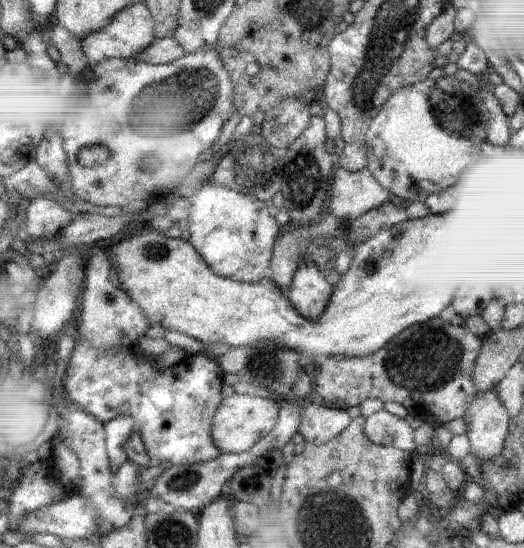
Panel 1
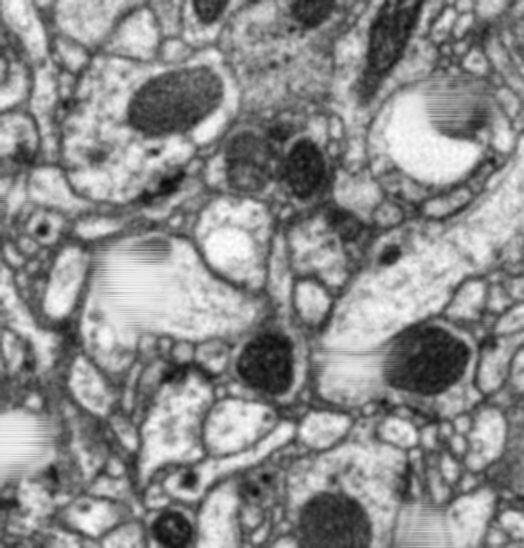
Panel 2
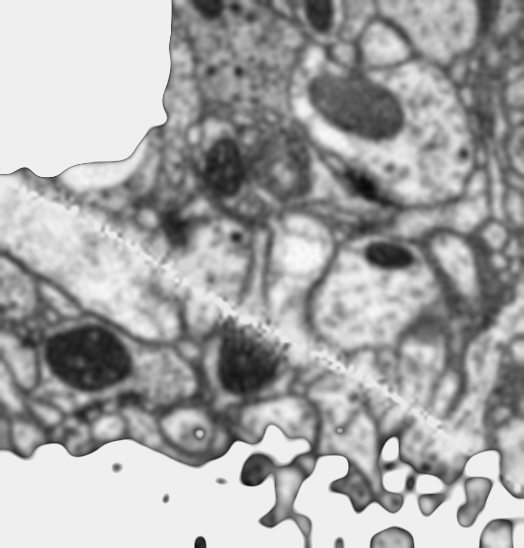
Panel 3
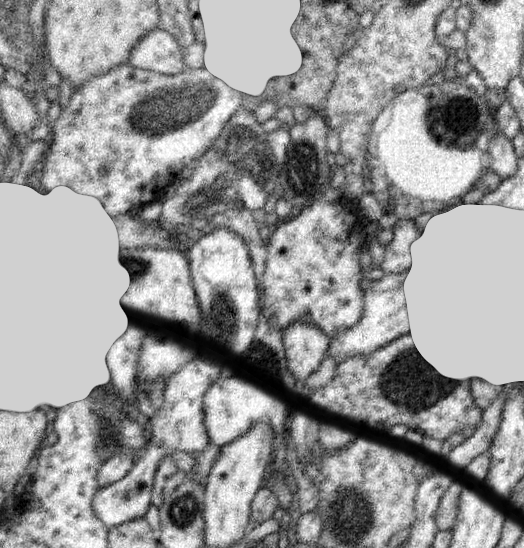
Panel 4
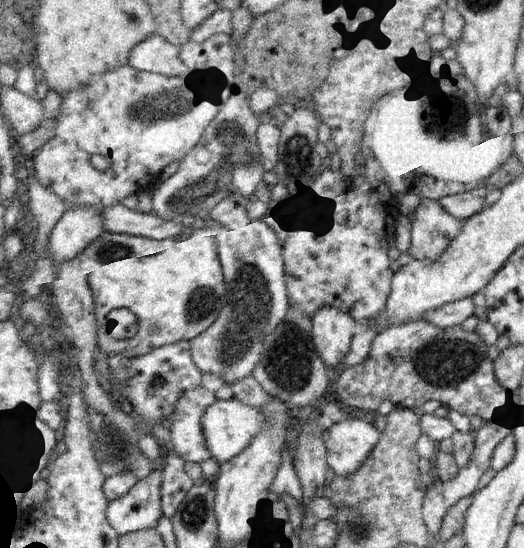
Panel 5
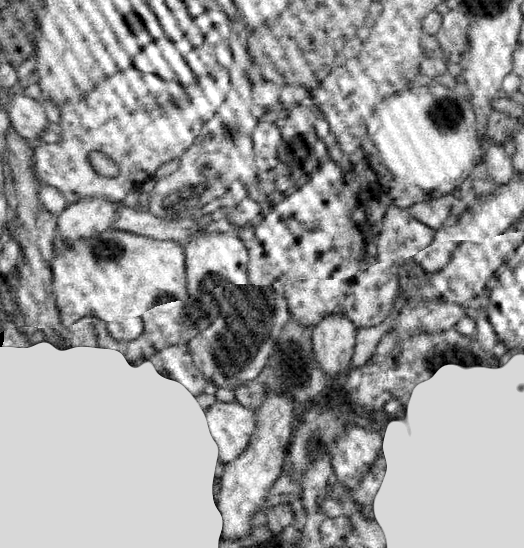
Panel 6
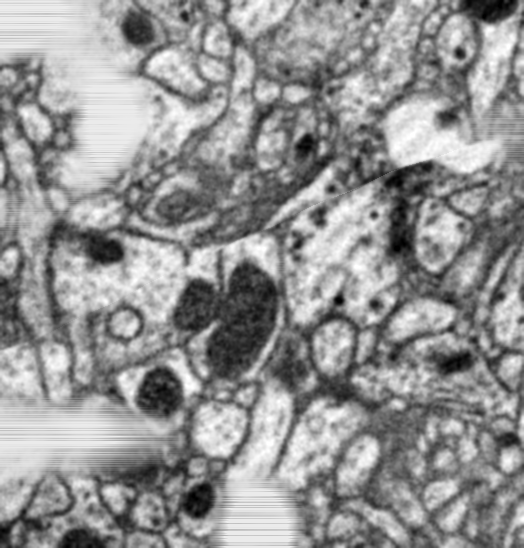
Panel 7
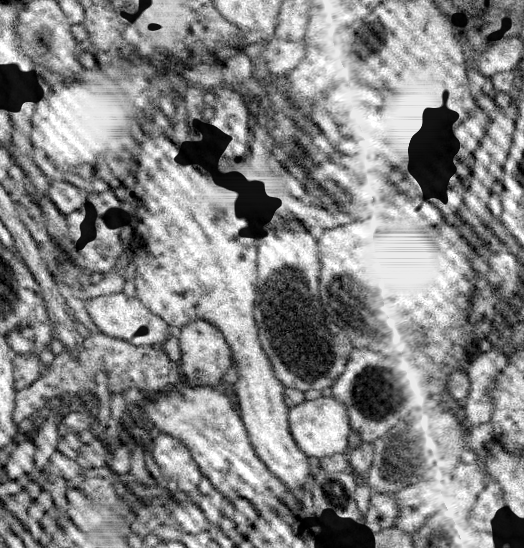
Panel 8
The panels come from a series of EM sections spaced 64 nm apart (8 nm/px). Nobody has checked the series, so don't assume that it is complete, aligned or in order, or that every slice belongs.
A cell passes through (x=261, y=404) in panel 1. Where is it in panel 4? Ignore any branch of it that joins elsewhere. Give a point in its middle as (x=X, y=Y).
(x=233, y=407)

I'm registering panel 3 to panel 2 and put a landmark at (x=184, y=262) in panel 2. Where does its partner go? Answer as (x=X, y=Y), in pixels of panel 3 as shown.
(x=347, y=267)

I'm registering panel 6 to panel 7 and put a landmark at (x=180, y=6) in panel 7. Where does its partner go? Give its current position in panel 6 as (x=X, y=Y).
(x=180, y=4)

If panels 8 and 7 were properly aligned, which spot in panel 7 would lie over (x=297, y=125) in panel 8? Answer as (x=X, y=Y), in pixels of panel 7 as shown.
(x=206, y=140)

